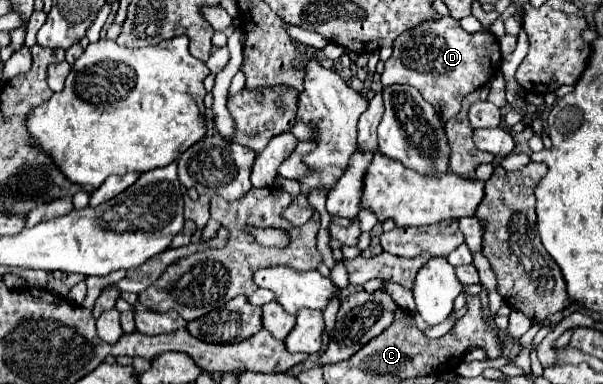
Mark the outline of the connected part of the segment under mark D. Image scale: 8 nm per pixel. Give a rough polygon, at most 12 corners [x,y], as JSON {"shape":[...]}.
{"shape":[[457,19],[395,39],[381,83],[449,121],[499,73],[499,41]]}

